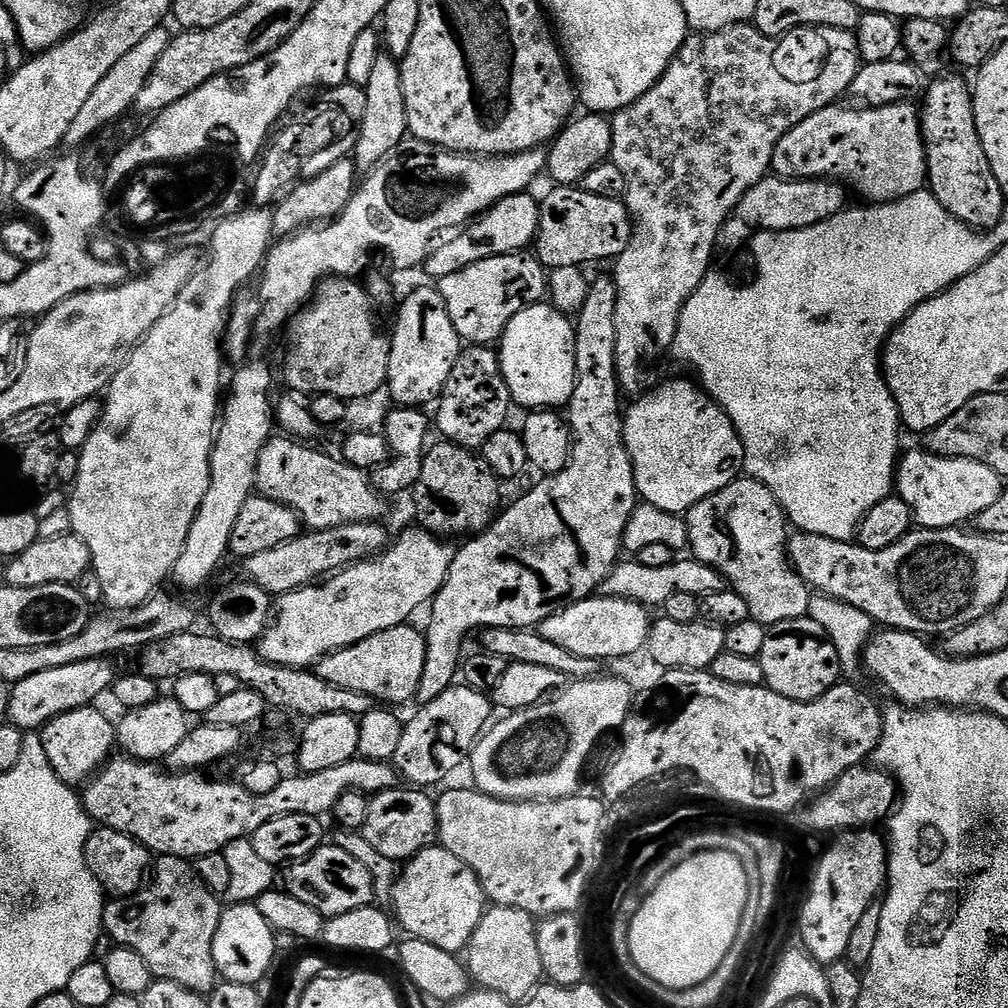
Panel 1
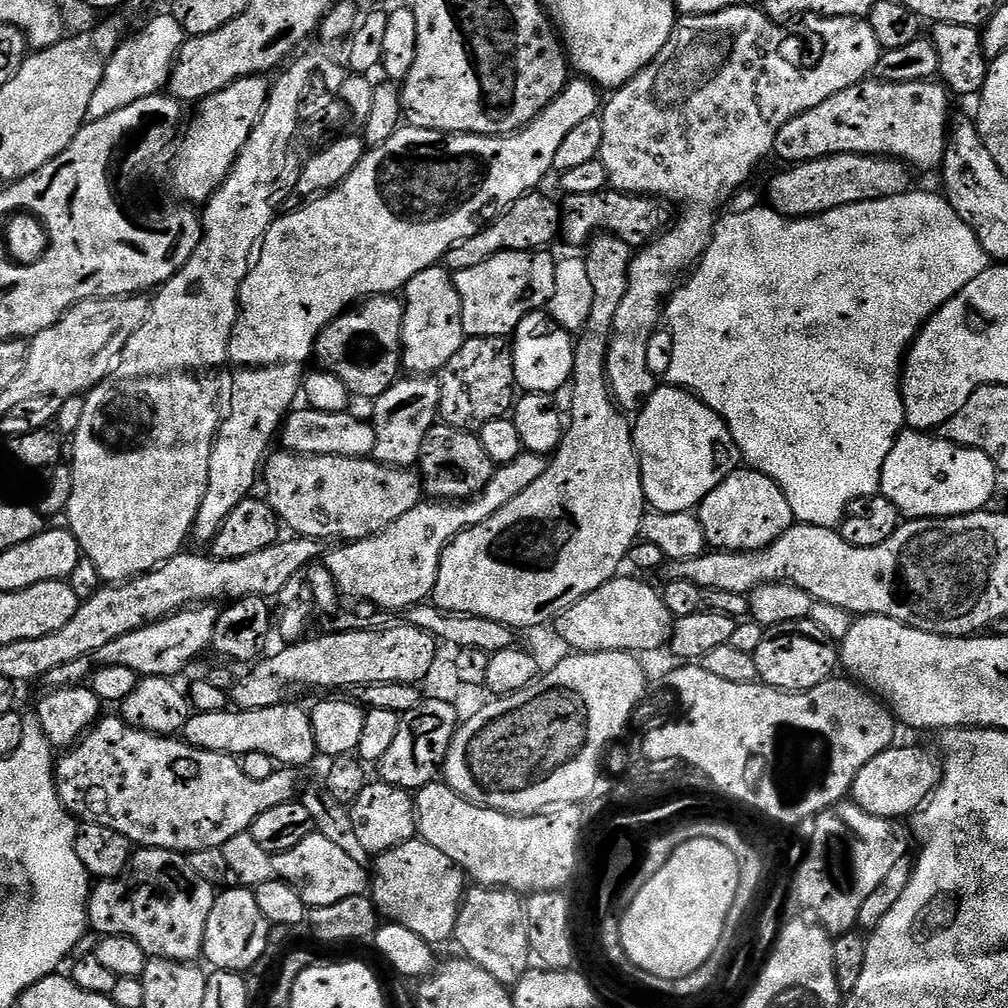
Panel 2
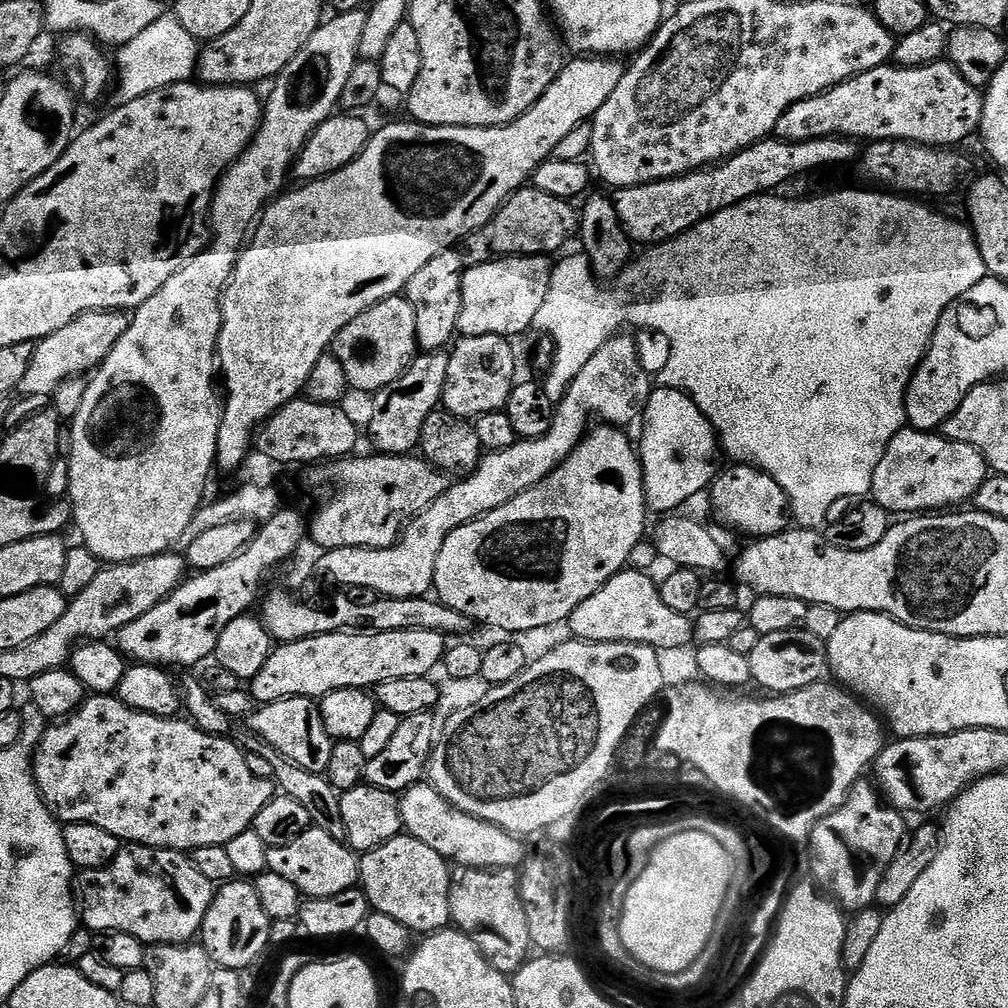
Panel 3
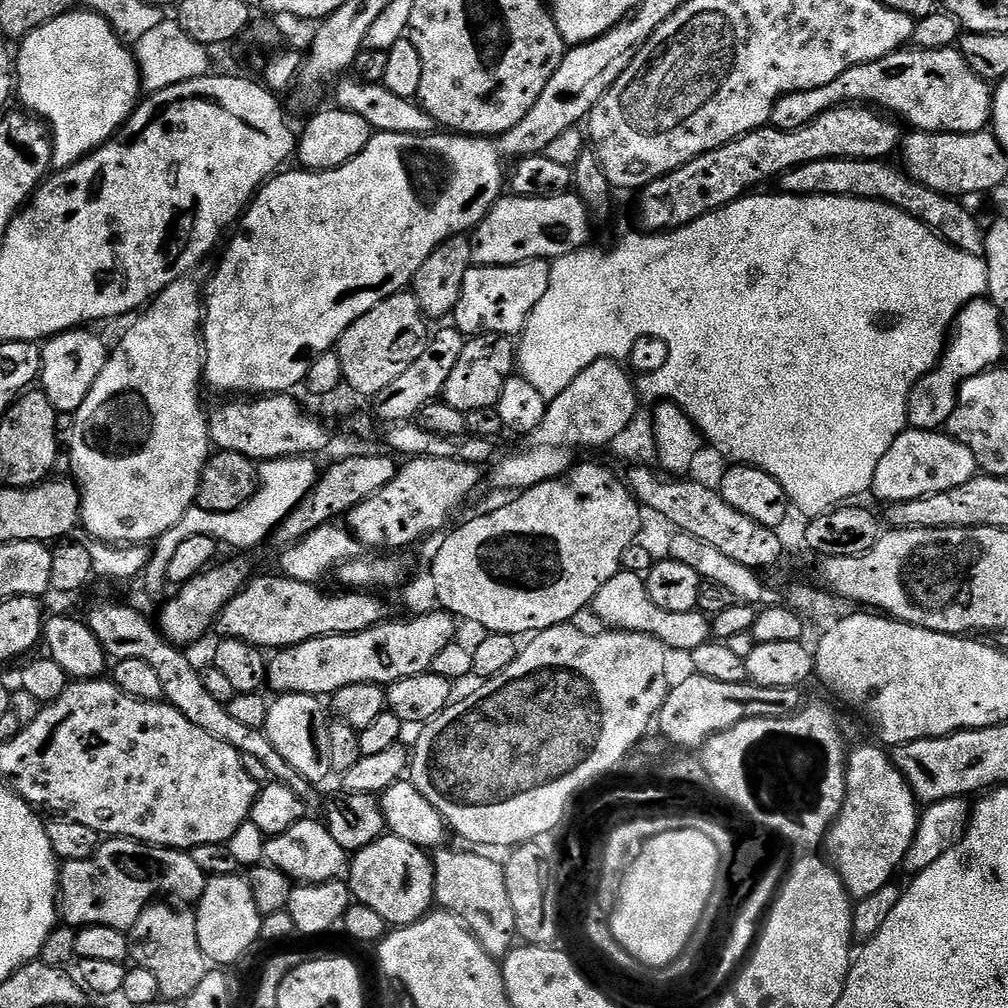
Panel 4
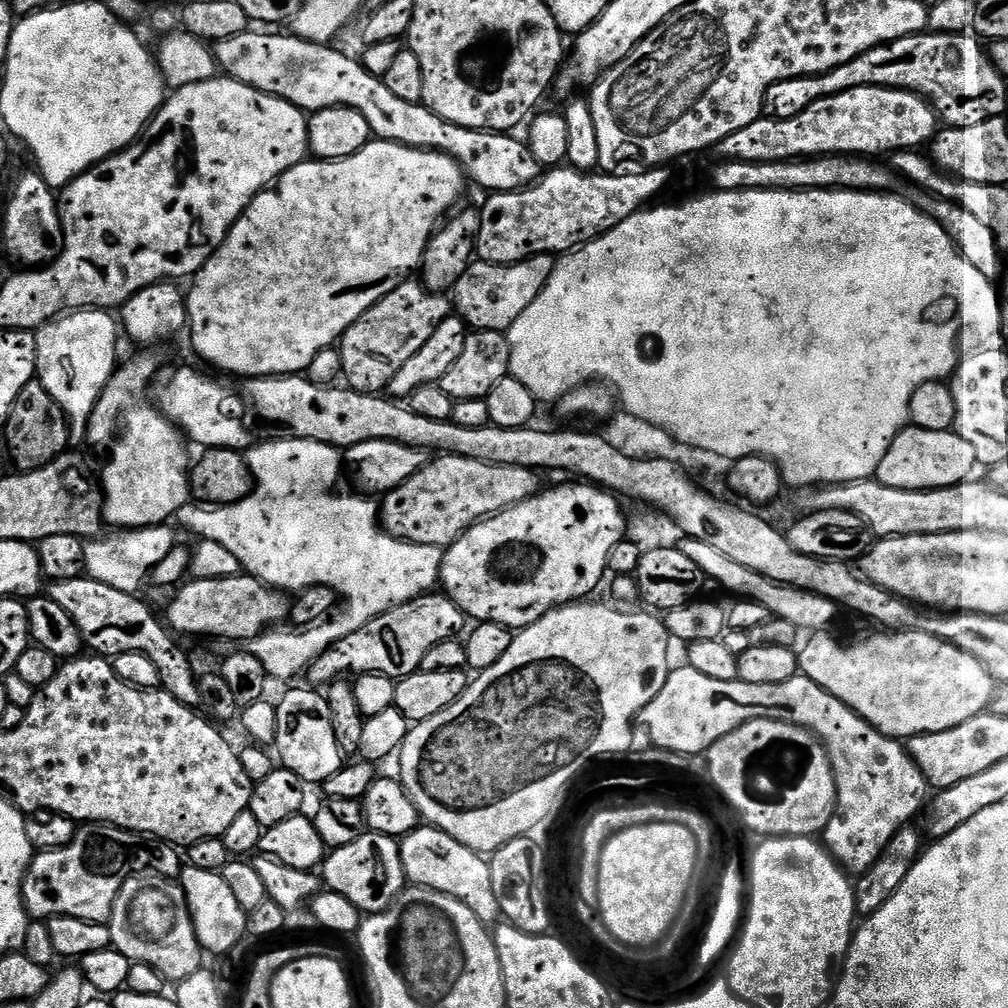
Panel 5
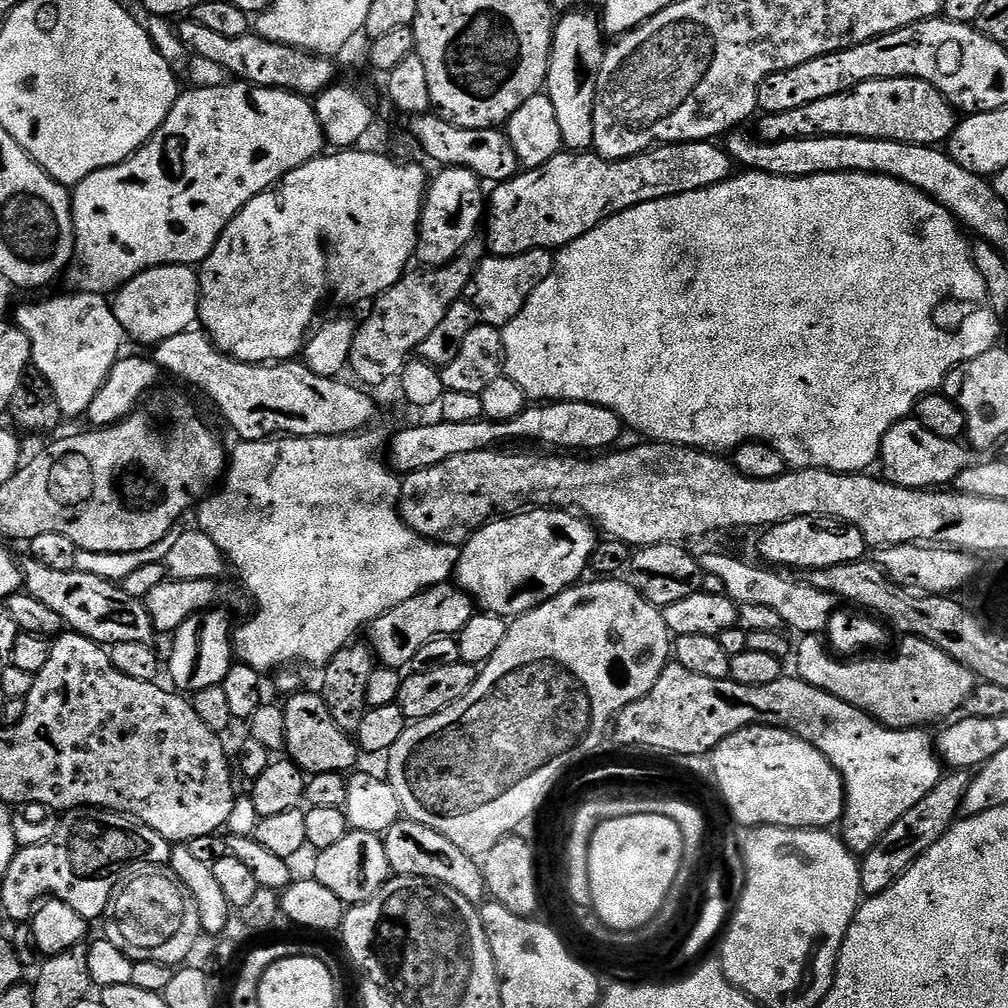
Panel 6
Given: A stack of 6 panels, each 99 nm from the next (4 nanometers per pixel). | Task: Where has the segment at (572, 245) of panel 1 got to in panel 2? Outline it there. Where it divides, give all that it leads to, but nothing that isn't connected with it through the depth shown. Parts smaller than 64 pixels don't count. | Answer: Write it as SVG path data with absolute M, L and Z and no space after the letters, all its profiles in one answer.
M605 190L598 194L564 196L559 205L560 236L568 239L572 244L584 246L593 236L604 233L609 236L617 236L619 240L629 244L632 249L639 250L651 244L669 223L667 212L669 209L667 207L659 208L659 206L664 207L647 194L629 194L615 190Z

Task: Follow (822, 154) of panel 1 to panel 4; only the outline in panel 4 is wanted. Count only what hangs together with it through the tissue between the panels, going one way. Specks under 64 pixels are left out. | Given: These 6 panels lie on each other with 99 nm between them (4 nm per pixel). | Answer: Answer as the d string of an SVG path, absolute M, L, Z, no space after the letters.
M905 46L874 62L853 66L846 74L838 74L834 82L826 82L826 86L798 90L778 98L770 124L778 130L798 130L814 122L818 114L826 114L826 110L859 102L899 118L917 132L970 134L989 127L993 95L993 85L970 68L959 47L926 50Z

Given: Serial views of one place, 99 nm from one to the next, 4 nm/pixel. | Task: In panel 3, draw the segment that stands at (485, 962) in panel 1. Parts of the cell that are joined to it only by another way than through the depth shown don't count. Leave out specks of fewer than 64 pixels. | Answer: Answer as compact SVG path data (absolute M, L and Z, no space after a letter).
M464 868L452 878L451 923L465 932L494 970L515 974L533 951L516 868Z

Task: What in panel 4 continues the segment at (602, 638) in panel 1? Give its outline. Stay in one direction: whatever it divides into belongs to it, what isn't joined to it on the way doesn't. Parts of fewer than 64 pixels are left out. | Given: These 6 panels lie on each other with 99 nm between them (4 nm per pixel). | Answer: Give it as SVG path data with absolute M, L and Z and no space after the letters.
M623 570L617 572L591 602L591 611L596 611L596 616L601 620L603 627L617 632L637 632L652 636L663 642L664 647L674 650L693 652L698 646L709 643L712 636L712 626L709 617L703 612L687 612L674 614L674 610L662 610L662 606L654 606L650 602L650 594L646 594L644 577L630 574Z

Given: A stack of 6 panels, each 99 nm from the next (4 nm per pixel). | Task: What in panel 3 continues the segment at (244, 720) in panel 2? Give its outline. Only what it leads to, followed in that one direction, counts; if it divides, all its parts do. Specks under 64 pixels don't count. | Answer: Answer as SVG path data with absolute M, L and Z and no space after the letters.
M307 696L286 698L273 704L259 705L247 717L247 727L256 735L261 736L278 754L282 754L290 762L302 766L319 776L325 775L330 766L330 750L334 743L326 728L322 726L322 714L319 703Z

